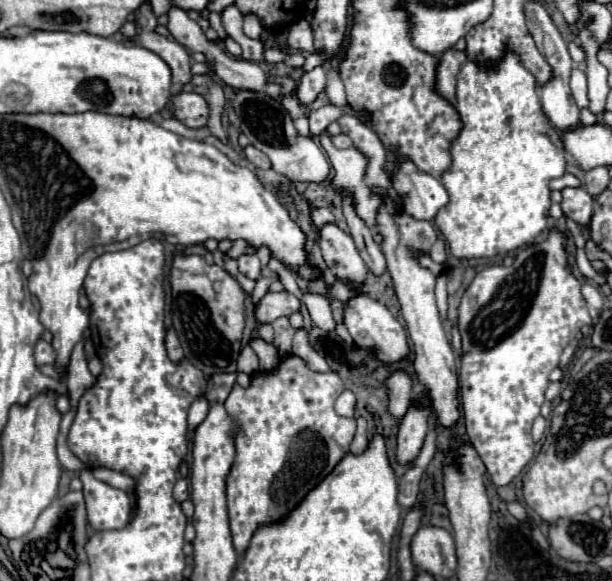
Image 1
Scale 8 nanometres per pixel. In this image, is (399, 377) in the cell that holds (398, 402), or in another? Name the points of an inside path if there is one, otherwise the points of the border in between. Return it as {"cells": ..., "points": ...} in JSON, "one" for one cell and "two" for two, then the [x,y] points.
{"cells":"one","points":[[396,390]]}

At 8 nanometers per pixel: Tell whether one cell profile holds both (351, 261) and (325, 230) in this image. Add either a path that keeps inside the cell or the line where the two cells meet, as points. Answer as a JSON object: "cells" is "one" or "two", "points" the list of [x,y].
{"cells":"one","points":[[338,244]]}

